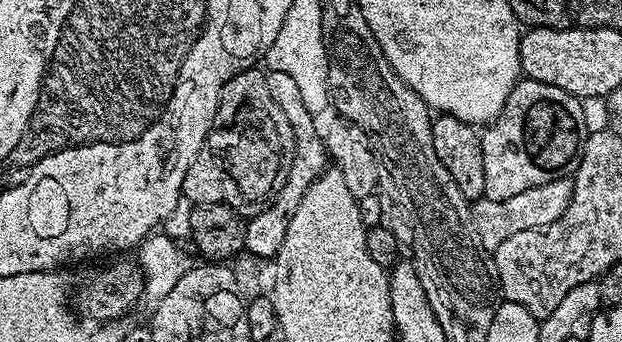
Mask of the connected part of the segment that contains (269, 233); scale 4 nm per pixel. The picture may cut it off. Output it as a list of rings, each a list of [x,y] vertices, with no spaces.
[[[267,70],[266,84],[268,85],[268,93],[272,93],[272,101],[276,101],[276,105],[280,105],[280,109],[288,117],[288,121],[292,125],[295,144],[300,145],[300,153],[294,156],[294,164],[284,189],[280,189],[277,197],[260,214],[253,216],[246,223],[246,232],[244,233],[245,250],[256,257],[273,259],[284,241],[286,230],[288,229],[288,221],[292,217],[292,213],[296,213],[300,201],[304,201],[304,193],[308,193],[312,181],[316,181],[321,177],[323,171],[326,170],[328,156],[326,153],[326,141],[323,132],[320,130],[320,123],[318,127],[319,120],[312,113],[308,113],[294,78],[288,77],[288,73]]]

